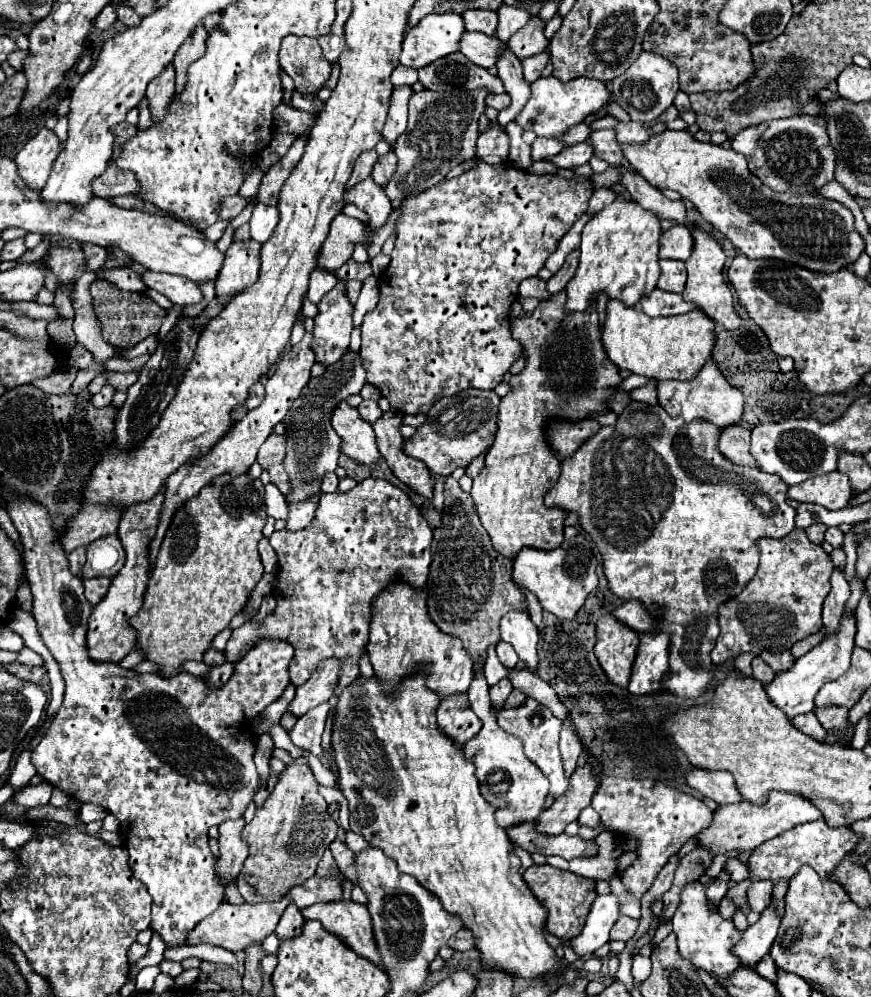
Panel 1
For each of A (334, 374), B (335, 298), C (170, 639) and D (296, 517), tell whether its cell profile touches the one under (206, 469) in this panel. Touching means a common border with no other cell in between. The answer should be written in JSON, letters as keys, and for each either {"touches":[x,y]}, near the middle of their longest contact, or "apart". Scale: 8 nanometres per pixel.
{"A":{"touches":[296,398]},"B":{"touches":[311,348]},"C":{"touches":[190,501]},"D":"apart"}

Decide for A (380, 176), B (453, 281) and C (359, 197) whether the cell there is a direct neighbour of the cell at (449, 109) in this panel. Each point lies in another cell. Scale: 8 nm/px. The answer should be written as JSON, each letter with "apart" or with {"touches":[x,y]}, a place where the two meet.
{"A":{"touches":[395,169]},"B":{"touches":[424,190]},"C":{"touches":[385,194]}}

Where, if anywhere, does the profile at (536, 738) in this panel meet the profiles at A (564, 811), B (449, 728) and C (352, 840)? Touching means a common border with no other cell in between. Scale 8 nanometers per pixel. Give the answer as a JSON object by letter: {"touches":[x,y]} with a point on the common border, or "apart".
{"A":{"touches":[566,788]},"B":"apart","C":"apart"}

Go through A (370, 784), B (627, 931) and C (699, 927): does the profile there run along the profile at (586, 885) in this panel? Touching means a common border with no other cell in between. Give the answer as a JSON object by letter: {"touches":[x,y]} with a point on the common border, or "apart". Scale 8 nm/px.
{"A":{"touches":[538,901]},"B":"apart","C":"apart"}

